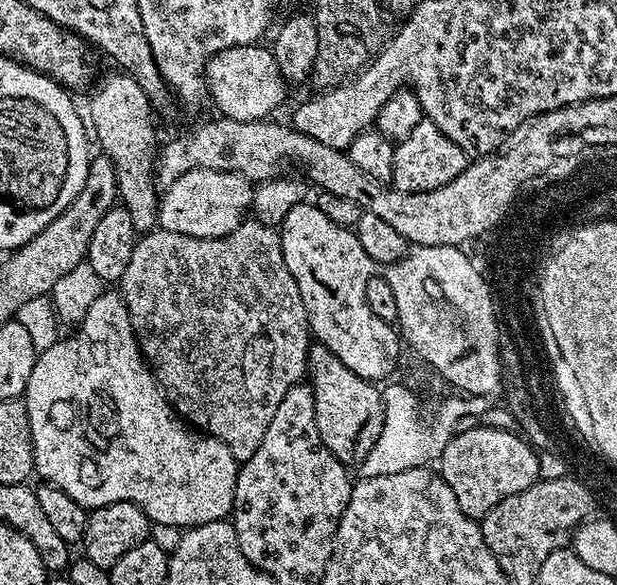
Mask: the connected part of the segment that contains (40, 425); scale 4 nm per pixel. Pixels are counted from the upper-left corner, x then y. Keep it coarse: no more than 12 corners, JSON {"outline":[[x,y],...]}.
{"outline":[[117,291],[35,359],[34,472],[81,508],[225,520],[239,461],[176,419]]}

